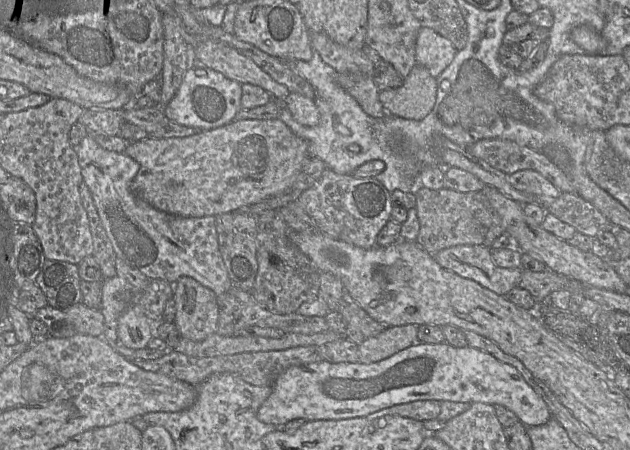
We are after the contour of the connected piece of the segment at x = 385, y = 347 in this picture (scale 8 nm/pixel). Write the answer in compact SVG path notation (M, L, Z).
M414 324L388 326L378 335L366 339L359 345L359 362L379 362L412 346L418 341L418 327Z

